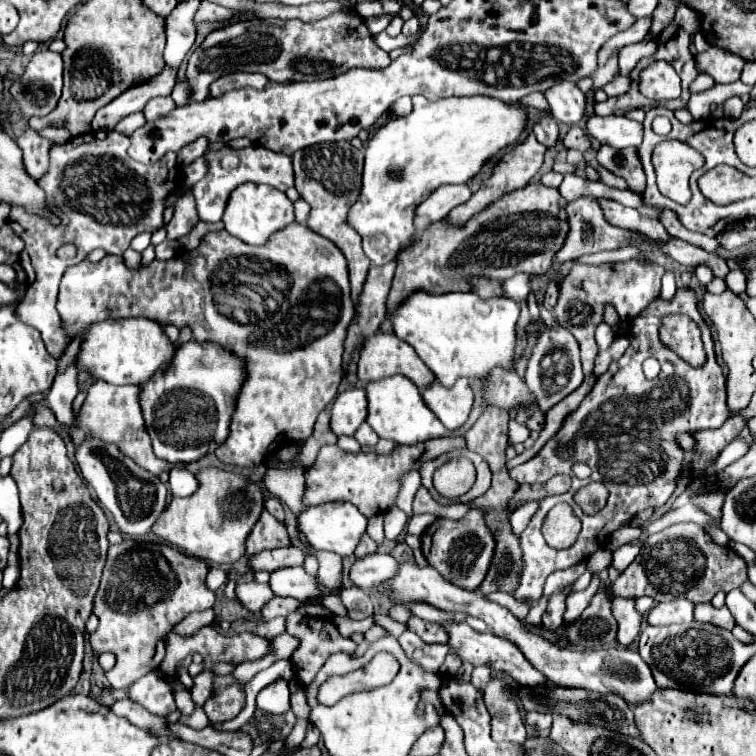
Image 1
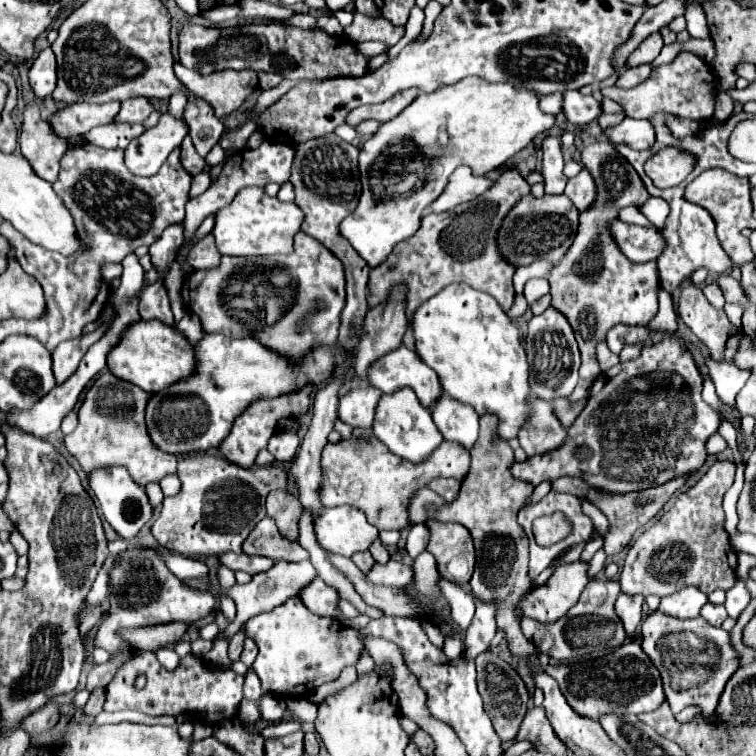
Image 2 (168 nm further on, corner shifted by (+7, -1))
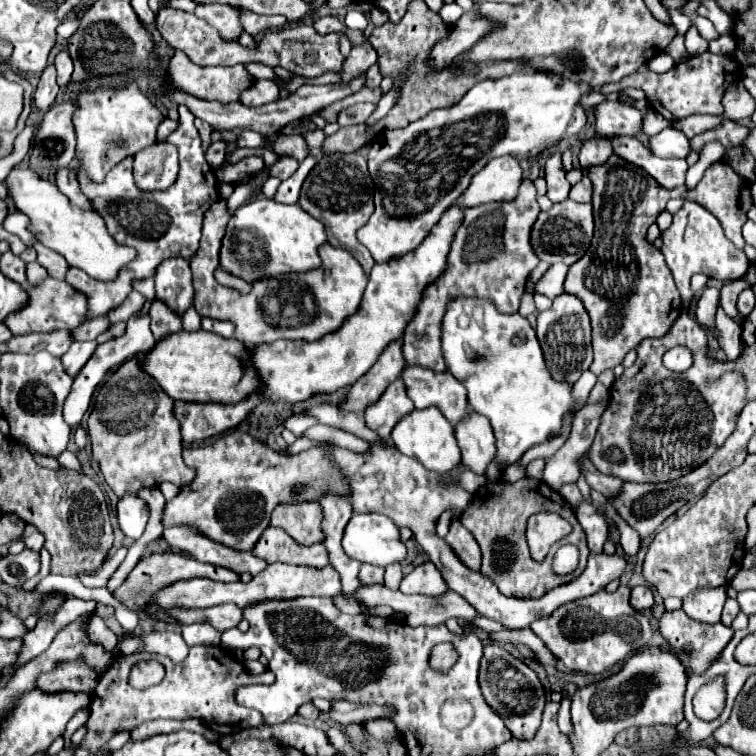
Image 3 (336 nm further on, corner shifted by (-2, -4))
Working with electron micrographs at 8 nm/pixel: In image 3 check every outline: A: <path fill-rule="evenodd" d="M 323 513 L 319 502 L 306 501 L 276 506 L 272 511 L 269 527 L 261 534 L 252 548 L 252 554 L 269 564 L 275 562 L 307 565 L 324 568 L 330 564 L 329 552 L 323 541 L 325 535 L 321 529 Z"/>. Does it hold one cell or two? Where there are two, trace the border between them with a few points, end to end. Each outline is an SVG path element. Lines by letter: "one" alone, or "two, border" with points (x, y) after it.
A: two, border (269, 525), (283, 529), (300, 544), (322, 543)

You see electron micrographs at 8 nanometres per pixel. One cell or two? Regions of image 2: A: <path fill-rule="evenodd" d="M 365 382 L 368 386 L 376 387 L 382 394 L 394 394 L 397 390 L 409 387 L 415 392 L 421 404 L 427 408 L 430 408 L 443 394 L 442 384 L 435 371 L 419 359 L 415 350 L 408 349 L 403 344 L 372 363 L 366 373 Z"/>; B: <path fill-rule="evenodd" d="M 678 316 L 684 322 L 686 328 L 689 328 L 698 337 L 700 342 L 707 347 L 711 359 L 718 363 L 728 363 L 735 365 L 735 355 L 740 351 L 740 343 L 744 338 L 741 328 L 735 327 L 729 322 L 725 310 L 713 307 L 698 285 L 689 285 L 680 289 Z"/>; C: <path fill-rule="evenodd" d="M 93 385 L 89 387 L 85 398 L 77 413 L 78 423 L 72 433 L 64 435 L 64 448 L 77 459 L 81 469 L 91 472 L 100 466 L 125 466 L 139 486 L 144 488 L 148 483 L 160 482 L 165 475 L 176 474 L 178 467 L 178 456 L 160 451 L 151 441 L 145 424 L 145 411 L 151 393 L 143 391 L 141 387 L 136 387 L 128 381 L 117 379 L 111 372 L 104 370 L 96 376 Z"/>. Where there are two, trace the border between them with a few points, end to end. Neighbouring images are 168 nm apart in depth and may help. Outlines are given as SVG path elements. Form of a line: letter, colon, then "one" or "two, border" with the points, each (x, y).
A: one
B: one
C: one

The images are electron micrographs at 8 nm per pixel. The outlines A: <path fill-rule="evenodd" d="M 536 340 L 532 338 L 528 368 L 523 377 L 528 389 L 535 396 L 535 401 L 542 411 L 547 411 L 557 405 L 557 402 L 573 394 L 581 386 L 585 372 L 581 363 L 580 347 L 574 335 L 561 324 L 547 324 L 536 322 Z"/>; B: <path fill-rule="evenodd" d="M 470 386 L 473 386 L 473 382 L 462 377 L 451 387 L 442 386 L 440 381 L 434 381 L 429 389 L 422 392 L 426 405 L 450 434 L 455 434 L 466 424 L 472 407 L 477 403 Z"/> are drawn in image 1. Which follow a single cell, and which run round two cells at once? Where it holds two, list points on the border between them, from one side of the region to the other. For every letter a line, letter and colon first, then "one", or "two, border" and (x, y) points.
A: one
B: one

